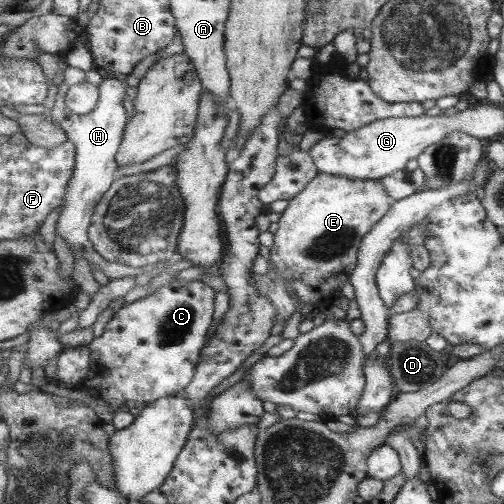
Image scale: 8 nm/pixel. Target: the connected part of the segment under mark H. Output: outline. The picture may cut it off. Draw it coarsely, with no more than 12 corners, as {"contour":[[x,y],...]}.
{"contour":[[104,74],[93,112],[53,118],[77,148],[56,233],[109,280],[144,268],[103,259],[89,231],[116,182],[127,83]]}

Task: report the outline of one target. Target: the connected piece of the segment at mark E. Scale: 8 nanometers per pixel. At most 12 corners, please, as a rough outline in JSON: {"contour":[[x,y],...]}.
{"contour":[[321,172],[290,201],[254,283],[293,319],[351,284],[394,201]]}

